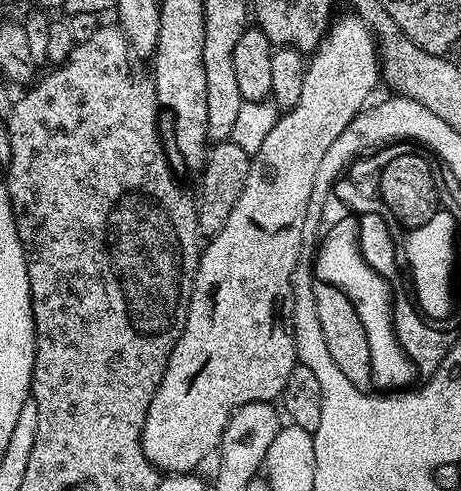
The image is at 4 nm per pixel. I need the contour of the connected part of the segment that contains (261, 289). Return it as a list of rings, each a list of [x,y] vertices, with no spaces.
[[[357,16],[349,17],[335,17],[333,19],[325,40],[319,44],[317,50],[309,59],[306,75],[304,76],[304,88],[300,92],[300,100],[296,102],[293,109],[277,119],[274,127],[265,137],[263,144],[260,145],[260,150],[253,154],[248,168],[248,180],[244,180],[244,192],[240,192],[240,200],[236,200],[236,208],[232,208],[232,213],[228,215],[224,228],[220,228],[220,232],[207,241],[210,242],[207,246],[205,243],[201,247],[198,268],[194,271],[194,287],[188,304],[184,332],[168,360],[166,371],[152,396],[152,404],[148,408],[148,416],[144,420],[144,432],[142,433],[144,456],[148,456],[148,460],[163,475],[189,474],[197,471],[199,469],[197,466],[213,450],[215,453],[221,447],[224,428],[230,418],[233,417],[235,410],[239,410],[242,406],[253,402],[273,403],[275,401],[274,397],[277,399],[283,393],[285,385],[288,384],[288,378],[292,376],[298,357],[294,347],[294,329],[292,328],[294,273],[300,256],[300,244],[304,236],[304,220],[308,212],[308,200],[312,194],[312,184],[316,182],[316,171],[320,168],[320,160],[324,160],[324,152],[328,152],[328,148],[332,148],[332,140],[336,140],[336,136],[340,136],[340,132],[344,130],[355,115],[362,113],[367,105],[366,97],[377,86],[380,86],[380,63],[378,61],[376,35],[361,18]]]

